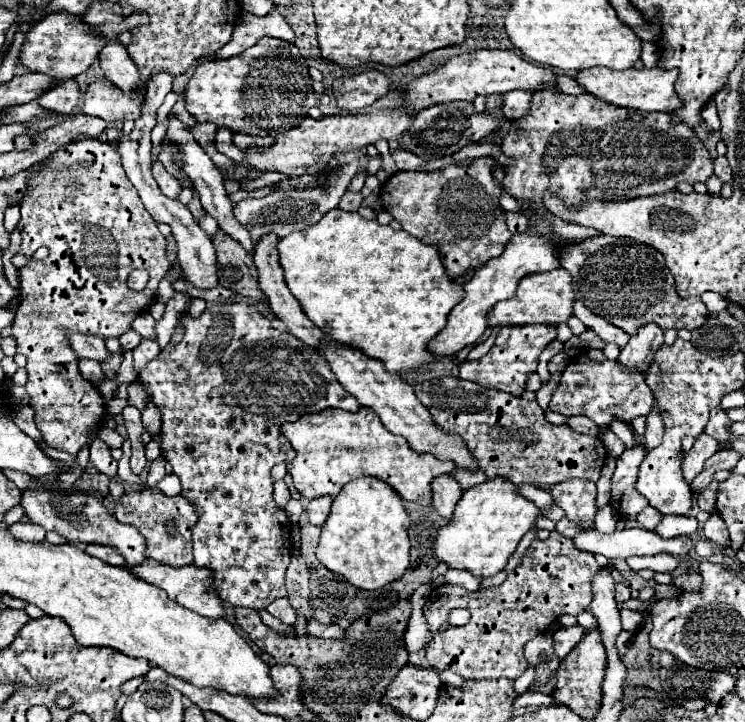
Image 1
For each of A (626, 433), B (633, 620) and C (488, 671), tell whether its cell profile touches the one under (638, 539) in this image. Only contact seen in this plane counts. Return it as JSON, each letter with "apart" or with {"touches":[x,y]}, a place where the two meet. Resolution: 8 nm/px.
{"A":"apart","B":"apart","C":{"touches":[584,550]}}

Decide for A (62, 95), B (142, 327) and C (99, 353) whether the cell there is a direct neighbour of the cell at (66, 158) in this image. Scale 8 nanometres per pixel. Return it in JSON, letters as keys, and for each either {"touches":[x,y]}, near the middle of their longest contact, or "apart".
{"A":"apart","B":{"touches":[136,317]},"C":{"touches":[83,334]}}

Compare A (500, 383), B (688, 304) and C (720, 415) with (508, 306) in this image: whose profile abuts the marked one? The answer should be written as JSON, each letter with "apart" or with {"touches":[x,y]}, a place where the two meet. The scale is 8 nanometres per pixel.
{"A":{"touches":[530,323]},"B":{"touches":[571,280]},"C":"apart"}

